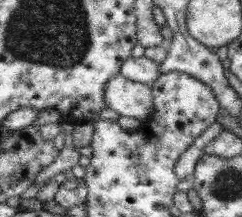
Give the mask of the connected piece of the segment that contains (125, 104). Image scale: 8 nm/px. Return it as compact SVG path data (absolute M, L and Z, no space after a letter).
M122 75L108 83L106 98L109 108L120 116L132 116L147 123L155 114L152 86L133 82Z

